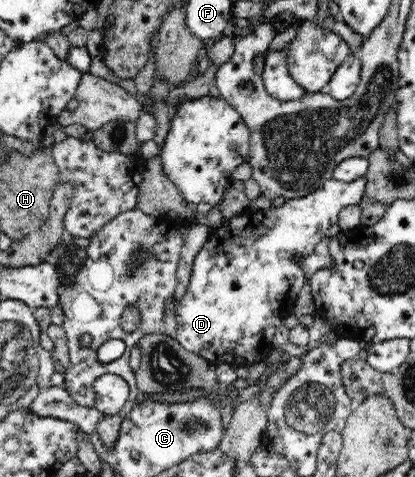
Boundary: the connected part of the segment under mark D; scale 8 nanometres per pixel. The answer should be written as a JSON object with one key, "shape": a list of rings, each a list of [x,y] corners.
{"shape":[[[365,176],[359,178],[359,180],[355,180],[355,182],[341,182],[335,178],[331,178],[303,198],[286,199],[280,206],[274,207],[271,205],[267,209],[245,208],[233,213],[231,217],[224,217],[219,226],[211,228],[210,234],[203,243],[203,246],[200,246],[200,249],[196,252],[189,286],[183,299],[178,303],[175,313],[175,321],[177,322],[176,342],[185,350],[199,355],[216,367],[221,364],[229,364],[229,366],[238,369],[239,367],[249,367],[264,362],[274,348],[273,338],[277,330],[284,325],[286,318],[293,312],[292,309],[294,308],[298,294],[300,294],[301,289],[307,281],[305,272],[301,269],[299,261],[305,255],[313,254],[313,250],[315,250],[317,244],[323,240],[321,234],[327,234],[327,230],[337,222],[338,214],[343,208],[359,203],[361,196],[363,196],[365,184],[367,184]]]}

